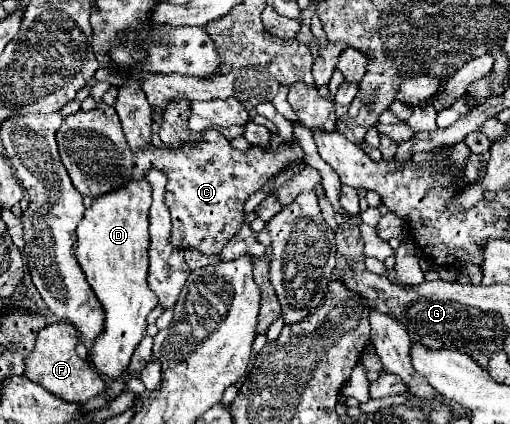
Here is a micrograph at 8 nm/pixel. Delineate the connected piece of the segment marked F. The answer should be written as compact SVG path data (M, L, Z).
M53 322L47 324L39 334L33 352L25 360L25 376L47 388L51 394L67 400L67 402L81 402L85 404L87 400L95 398L97 394L103 394L107 390L105 380L95 372L95 368L87 362L81 360L75 354L75 346L79 342L79 332L73 328L71 322Z

